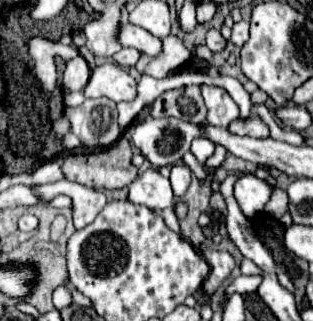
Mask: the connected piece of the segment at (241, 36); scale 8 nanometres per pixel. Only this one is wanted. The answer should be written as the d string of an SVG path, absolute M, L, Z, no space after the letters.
M239 21L233 25L233 35L231 35L231 43L237 47L243 47L245 41L249 39L249 23L247 21Z

